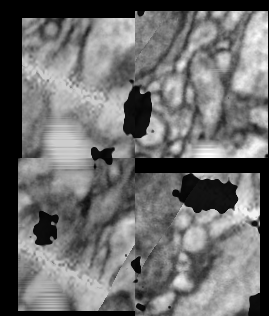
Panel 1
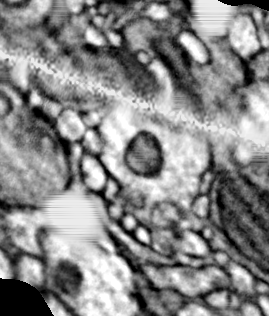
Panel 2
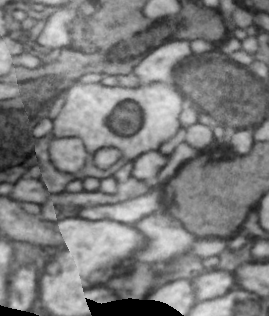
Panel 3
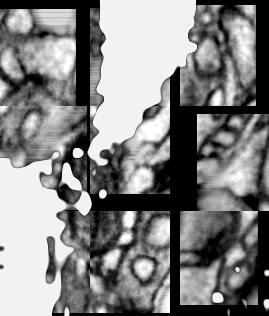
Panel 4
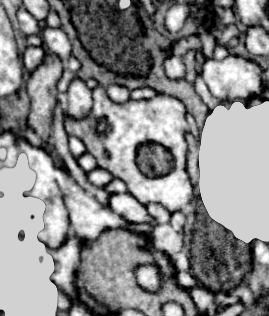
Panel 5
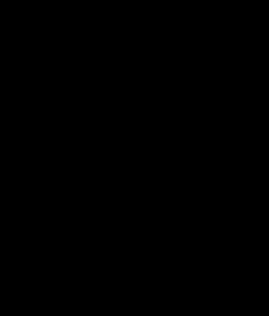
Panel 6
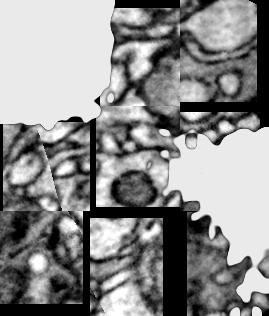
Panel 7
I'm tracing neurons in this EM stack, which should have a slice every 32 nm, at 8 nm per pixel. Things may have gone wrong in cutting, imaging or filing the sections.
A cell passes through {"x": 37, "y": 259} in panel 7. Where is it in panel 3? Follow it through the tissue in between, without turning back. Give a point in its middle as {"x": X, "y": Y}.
{"x": 0, "y": 58}

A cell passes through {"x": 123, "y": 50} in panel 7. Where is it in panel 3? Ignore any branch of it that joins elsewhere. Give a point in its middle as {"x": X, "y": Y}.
{"x": 165, "y": 237}

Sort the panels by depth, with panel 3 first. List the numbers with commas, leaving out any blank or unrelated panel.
3, 1, 2, 5, 4, 7

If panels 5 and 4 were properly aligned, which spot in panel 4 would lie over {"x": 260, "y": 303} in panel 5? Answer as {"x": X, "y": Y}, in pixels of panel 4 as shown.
{"x": 69, "y": 269}

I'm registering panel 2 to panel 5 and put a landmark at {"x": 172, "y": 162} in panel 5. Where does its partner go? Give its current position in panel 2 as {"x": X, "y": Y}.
{"x": 147, "y": 137}

